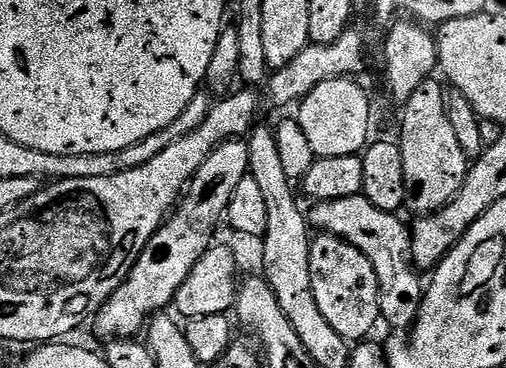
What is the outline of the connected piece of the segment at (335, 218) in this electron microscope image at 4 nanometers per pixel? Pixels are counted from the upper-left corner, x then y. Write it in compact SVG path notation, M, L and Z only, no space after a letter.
M363 193L354 197L342 197L338 201L329 199L317 202L313 211L310 211L310 223L317 232L325 235L337 235L340 239L345 239L350 245L354 245L374 265L378 273L380 282L380 314L383 322L389 323L396 331L407 332L415 324L416 319L420 316L420 307L424 303L424 292L426 290L425 280L421 272L412 261L412 232L399 218L399 214L391 211L378 209Z

